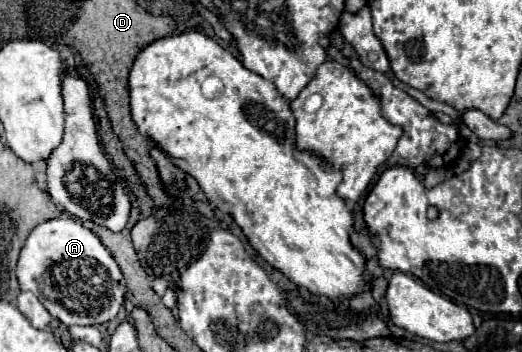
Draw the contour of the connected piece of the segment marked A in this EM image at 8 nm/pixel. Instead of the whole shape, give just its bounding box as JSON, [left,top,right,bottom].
[16,215,126,327]

